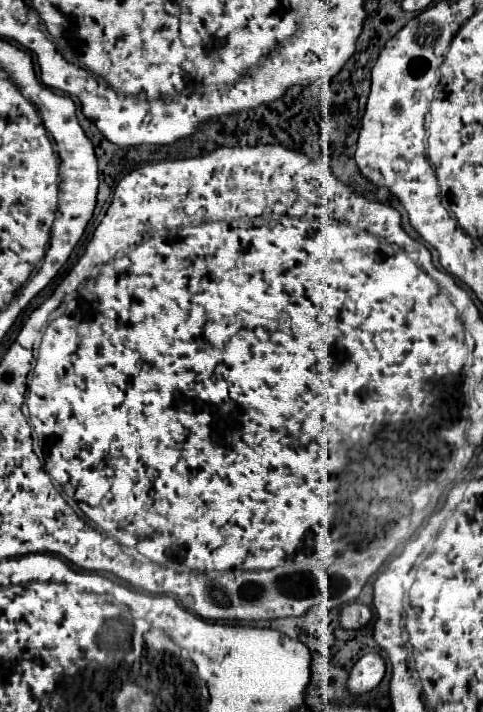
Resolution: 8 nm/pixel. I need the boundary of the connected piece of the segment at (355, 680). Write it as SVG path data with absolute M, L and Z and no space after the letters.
M375 652L365 654L361 660L355 662L355 666L349 672L349 692L353 696L365 694L365 692L373 690L381 682L383 676L385 676L383 658Z

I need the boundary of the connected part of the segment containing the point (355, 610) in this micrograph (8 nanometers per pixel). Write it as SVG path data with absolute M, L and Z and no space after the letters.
M349 602L339 610L339 624L343 628L361 628L371 620L371 610L365 604Z

